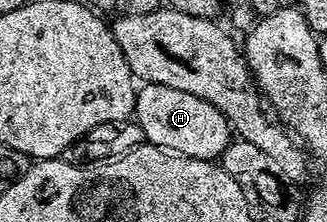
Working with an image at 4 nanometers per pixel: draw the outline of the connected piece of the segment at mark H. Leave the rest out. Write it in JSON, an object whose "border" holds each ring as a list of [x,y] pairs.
{"border":[[[146,83],[138,86],[133,114],[143,129],[146,143],[175,155],[217,161],[231,138],[229,122],[211,101],[203,101],[203,97],[195,97],[195,93],[183,93],[183,89],[171,89],[171,85]]]}

